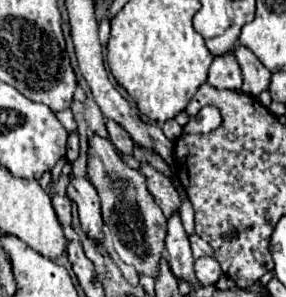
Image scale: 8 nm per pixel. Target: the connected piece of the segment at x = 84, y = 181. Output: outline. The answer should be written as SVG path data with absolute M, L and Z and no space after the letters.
M74 176L68 182L66 194L70 196L72 202L76 202L78 214L80 214L80 224L86 230L86 234L96 242L102 242L100 198L98 198L96 188L92 186L92 182L86 176L82 176L82 178Z

